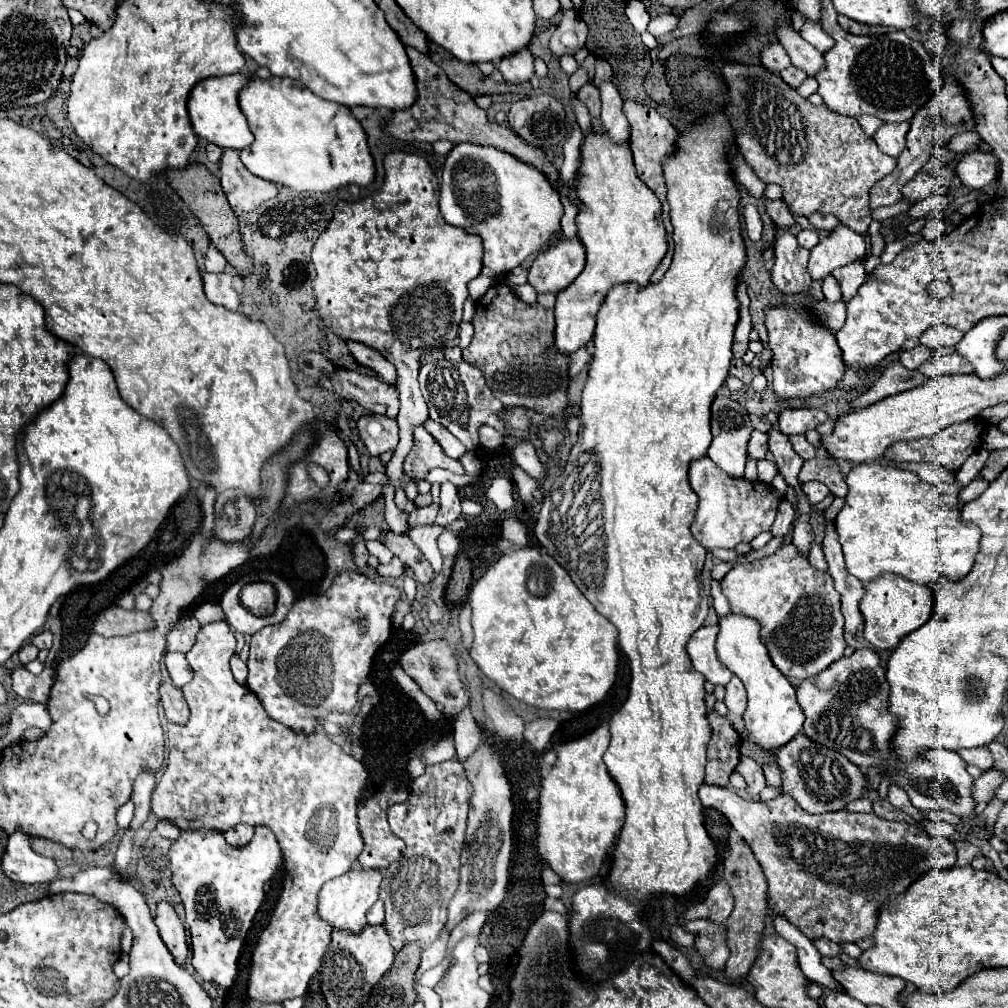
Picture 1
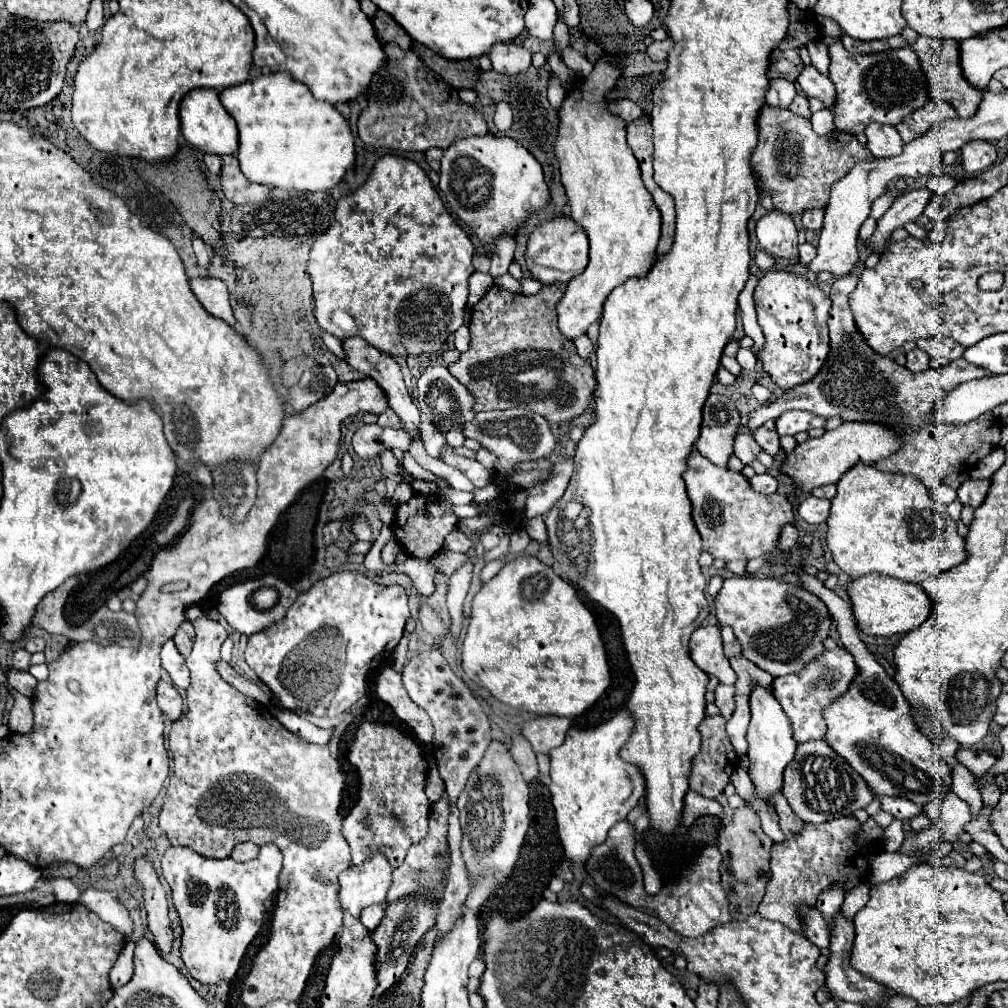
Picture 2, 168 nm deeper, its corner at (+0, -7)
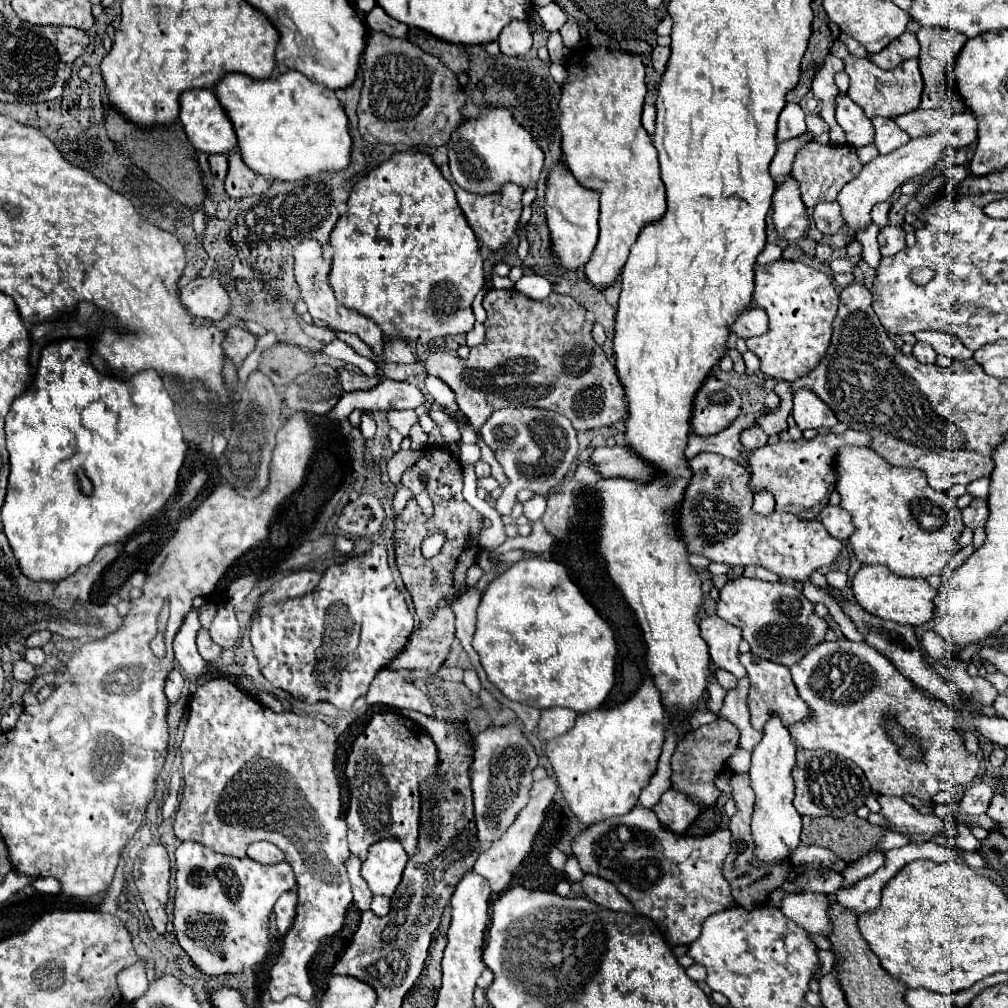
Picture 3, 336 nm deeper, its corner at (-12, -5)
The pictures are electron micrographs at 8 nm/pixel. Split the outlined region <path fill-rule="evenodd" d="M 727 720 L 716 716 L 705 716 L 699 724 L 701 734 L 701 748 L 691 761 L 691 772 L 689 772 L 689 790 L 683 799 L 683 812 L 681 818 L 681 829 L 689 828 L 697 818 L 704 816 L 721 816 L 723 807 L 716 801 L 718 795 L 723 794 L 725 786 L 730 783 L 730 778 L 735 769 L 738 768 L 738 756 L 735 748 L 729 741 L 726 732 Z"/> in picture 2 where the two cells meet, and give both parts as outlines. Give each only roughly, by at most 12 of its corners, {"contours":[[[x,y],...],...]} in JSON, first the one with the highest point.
{"contours":[[[705,716],[689,790],[716,799],[738,768],[727,720]],[[687,790],[683,799],[681,829],[697,818],[721,816],[715,799]]]}

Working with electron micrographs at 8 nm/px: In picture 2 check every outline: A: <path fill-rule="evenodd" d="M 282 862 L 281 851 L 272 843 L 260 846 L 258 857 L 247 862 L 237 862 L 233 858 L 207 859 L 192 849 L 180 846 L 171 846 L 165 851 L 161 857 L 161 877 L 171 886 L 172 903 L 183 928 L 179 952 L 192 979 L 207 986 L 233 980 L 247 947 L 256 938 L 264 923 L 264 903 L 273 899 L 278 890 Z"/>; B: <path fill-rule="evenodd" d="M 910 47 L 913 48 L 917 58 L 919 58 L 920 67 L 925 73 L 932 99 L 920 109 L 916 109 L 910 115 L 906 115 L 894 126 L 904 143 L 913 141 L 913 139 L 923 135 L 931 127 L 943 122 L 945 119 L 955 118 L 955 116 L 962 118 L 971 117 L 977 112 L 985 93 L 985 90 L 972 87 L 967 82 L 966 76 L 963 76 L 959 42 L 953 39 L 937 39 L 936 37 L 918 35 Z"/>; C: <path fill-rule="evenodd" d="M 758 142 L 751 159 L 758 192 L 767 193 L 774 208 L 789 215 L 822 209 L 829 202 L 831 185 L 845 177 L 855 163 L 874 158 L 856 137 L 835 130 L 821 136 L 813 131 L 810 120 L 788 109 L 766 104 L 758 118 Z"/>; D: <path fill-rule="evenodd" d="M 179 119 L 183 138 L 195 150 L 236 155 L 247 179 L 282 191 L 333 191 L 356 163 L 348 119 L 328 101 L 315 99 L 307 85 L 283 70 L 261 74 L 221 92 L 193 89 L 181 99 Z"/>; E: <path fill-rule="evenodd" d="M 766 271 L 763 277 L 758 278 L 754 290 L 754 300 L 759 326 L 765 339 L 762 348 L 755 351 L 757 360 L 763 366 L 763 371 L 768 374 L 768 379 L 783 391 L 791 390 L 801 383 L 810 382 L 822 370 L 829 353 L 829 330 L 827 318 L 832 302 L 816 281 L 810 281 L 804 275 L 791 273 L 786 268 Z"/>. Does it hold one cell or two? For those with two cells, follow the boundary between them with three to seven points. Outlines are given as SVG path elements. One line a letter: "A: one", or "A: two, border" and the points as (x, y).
A: one
B: two, border (932, 98), (948, 102), (954, 108), (957, 115)
C: one
D: two, border (219, 92), (219, 101), (236, 124), (238, 146), (235, 154)
E: one

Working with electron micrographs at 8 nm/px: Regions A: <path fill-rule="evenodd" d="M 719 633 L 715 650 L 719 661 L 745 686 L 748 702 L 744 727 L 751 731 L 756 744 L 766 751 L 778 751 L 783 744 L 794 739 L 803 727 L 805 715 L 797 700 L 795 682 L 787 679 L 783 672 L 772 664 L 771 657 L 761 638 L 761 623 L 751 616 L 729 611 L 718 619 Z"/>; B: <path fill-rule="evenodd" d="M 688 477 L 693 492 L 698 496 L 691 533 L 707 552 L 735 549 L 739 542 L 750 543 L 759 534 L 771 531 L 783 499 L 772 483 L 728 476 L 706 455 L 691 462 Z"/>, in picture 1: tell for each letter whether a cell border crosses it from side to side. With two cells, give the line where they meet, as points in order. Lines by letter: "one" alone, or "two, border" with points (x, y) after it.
A: one
B: one

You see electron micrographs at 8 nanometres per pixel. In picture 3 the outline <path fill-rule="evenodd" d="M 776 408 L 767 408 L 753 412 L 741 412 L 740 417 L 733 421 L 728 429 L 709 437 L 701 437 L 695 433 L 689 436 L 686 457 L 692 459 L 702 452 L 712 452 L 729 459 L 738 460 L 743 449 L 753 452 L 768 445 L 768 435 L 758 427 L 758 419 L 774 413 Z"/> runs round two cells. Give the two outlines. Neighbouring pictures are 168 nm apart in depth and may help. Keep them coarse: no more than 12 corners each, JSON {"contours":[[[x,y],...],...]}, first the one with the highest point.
{"contours":[[[766,406],[741,412],[728,429],[715,436],[691,433],[685,449],[690,460],[712,452],[738,460],[741,434],[777,409]],[[758,426],[746,429],[740,439],[749,453],[768,445]]]}

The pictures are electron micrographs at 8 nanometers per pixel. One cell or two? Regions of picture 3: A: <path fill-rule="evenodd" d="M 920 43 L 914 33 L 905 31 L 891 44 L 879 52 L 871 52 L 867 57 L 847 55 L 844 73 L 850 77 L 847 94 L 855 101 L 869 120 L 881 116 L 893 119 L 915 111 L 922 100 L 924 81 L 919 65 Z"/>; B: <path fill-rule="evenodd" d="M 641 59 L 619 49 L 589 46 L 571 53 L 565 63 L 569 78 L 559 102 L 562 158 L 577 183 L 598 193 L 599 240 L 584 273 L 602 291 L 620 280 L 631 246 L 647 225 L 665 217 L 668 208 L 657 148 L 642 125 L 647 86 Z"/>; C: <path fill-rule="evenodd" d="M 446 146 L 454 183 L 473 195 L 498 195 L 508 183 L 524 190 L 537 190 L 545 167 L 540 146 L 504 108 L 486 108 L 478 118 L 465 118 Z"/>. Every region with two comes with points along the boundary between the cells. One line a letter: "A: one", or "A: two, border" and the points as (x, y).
A: two, border (868, 57), (886, 69), (896, 66), (906, 58), (913, 56), (917, 58)
B: one
C: one

